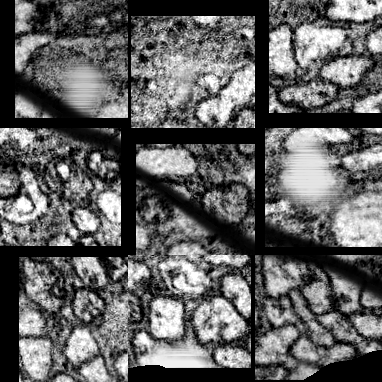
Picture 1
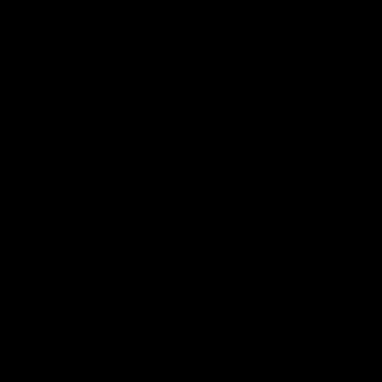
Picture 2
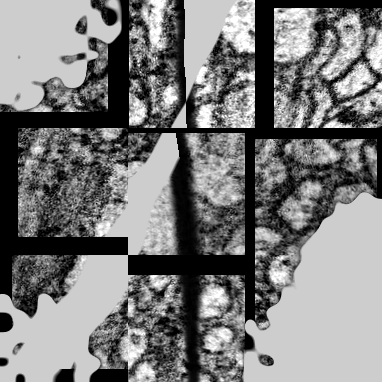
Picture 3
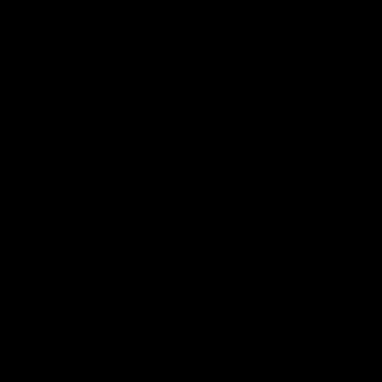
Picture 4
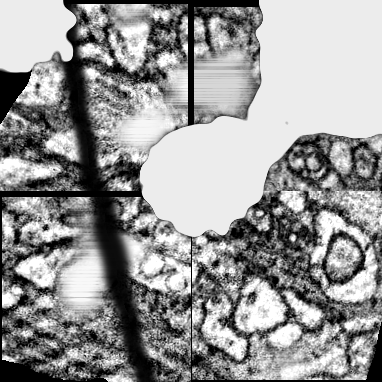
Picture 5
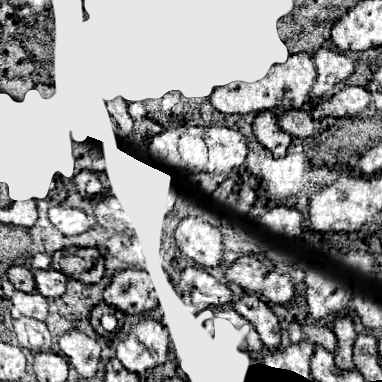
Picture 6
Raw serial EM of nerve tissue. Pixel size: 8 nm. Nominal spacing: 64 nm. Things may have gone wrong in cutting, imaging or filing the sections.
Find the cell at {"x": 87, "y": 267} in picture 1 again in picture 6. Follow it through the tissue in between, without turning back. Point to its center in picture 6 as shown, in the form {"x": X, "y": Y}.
{"x": 50, "y": 283}

